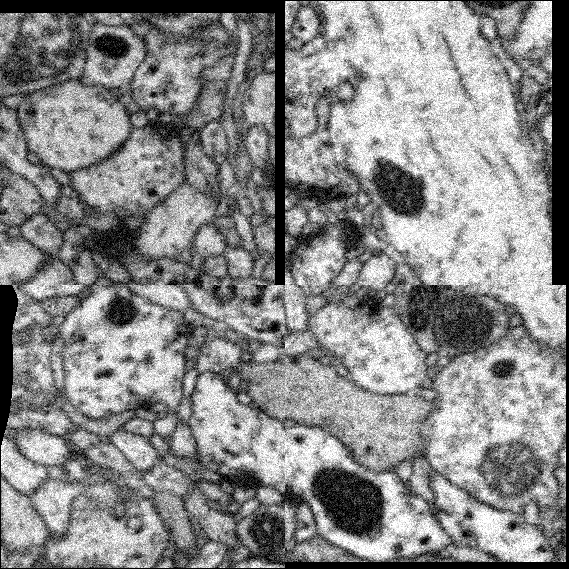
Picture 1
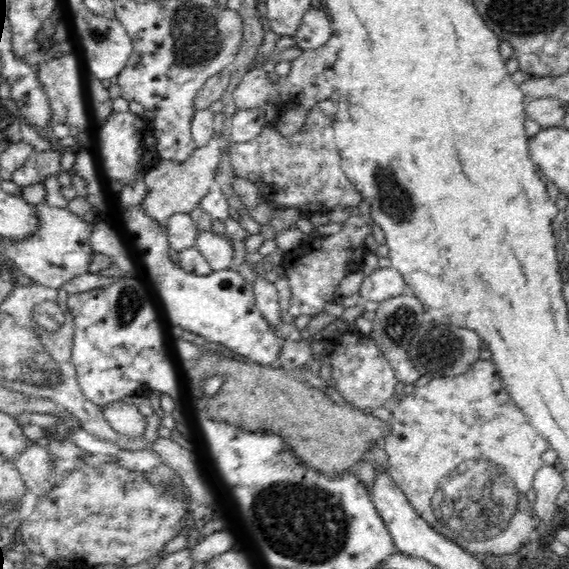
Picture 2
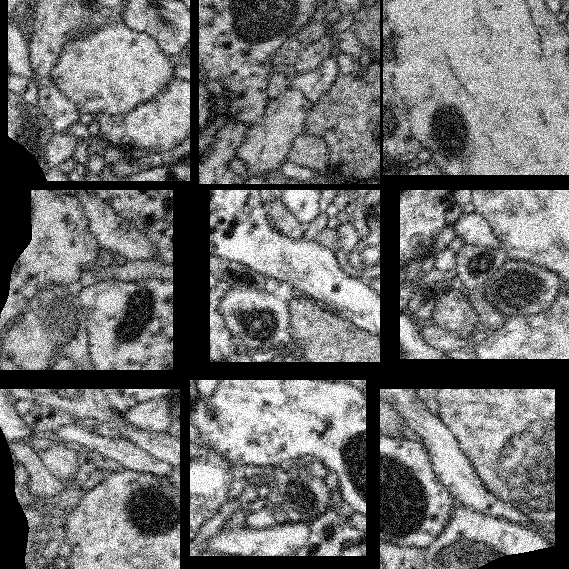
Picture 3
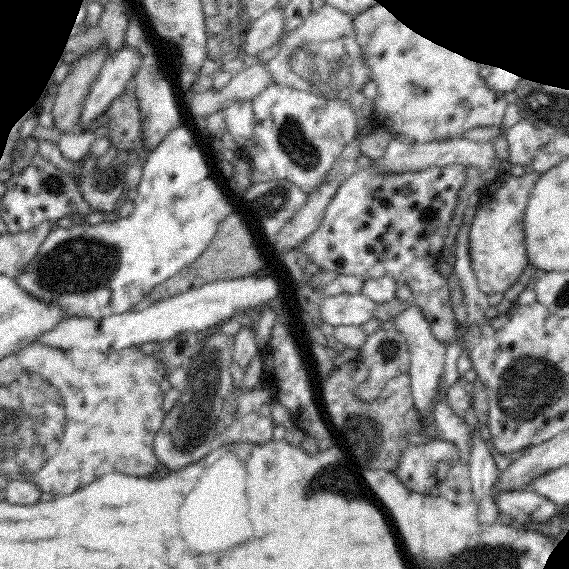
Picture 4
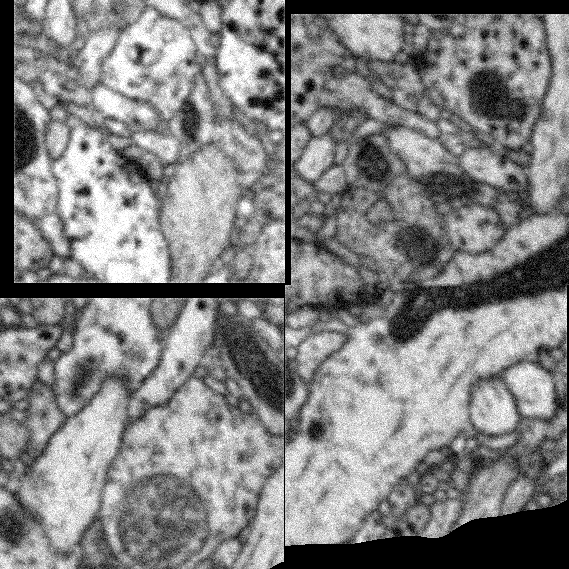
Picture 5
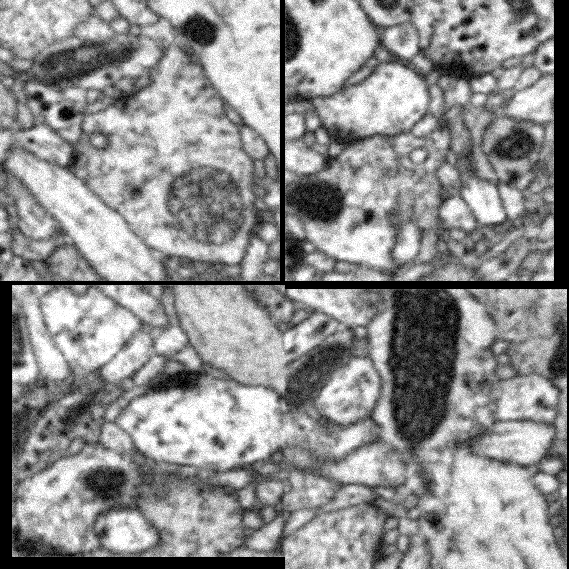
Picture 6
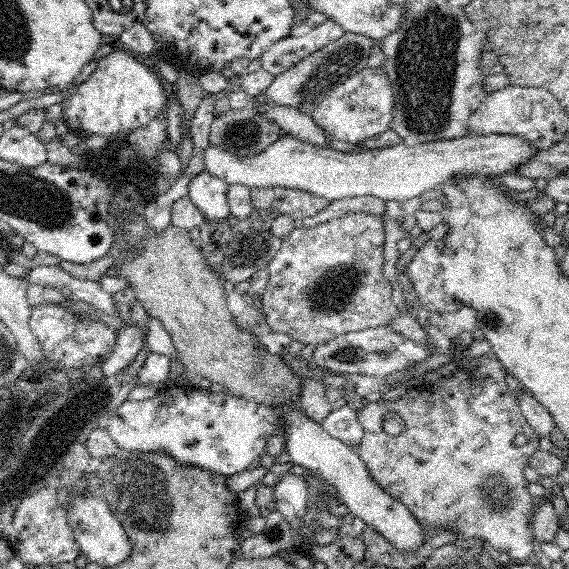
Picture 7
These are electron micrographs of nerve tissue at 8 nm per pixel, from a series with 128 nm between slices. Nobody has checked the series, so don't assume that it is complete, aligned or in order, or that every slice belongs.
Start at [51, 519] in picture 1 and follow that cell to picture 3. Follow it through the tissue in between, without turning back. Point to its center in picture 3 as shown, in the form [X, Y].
[60, 460]

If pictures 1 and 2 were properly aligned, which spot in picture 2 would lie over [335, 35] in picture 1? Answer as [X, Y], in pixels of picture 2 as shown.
[345, 49]

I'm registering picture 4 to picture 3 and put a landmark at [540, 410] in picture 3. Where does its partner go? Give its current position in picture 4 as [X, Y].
[69, 441]

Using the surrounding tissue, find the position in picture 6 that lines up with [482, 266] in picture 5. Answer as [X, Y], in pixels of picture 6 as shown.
[382, 393]

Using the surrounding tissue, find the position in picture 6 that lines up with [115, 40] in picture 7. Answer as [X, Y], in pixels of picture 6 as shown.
[384, 36]

